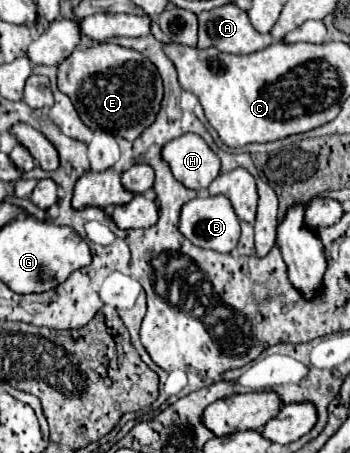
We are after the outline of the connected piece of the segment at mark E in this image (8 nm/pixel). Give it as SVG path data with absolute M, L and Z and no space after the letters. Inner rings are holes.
M95 44L85 50L73 50L59 66L57 86L71 98L85 126L125 140L135 140L155 120L163 98L161 76L153 62L117 44Z

